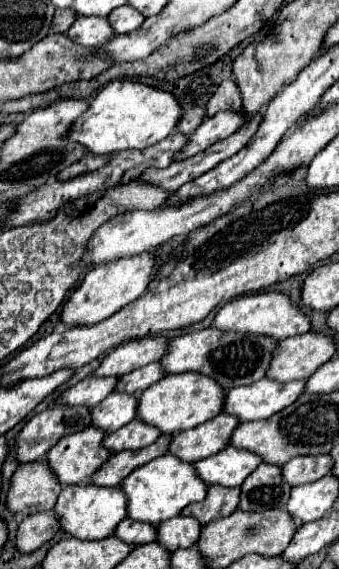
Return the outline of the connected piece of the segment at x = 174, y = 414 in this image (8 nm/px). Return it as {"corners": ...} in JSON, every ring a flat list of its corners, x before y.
{"corners":[[201,373,165,375,161,381,151,385,137,397,137,419,151,427,157,427,161,433,179,433,219,415,223,409,221,397,223,389,213,379]]}

